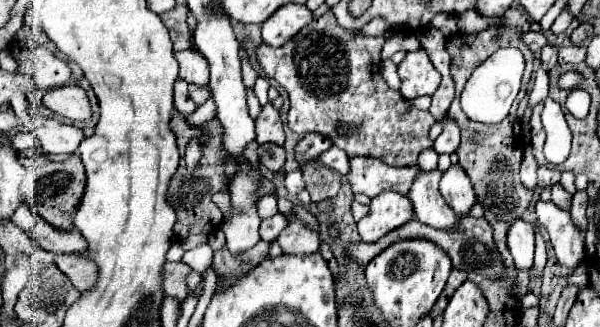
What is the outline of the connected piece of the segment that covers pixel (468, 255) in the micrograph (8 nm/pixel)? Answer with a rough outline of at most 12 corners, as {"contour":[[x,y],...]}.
{"contour":[[459,217],[459,233],[411,219],[377,243],[351,245],[367,265],[389,243],[425,237],[455,269],[501,279],[503,259],[485,219]]}

